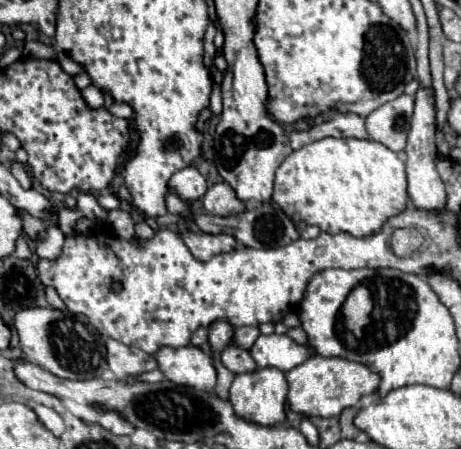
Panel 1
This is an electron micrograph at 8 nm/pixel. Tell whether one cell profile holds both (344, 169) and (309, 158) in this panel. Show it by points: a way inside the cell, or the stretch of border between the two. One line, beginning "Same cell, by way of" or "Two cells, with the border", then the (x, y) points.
Same cell, by way of (326, 159)

